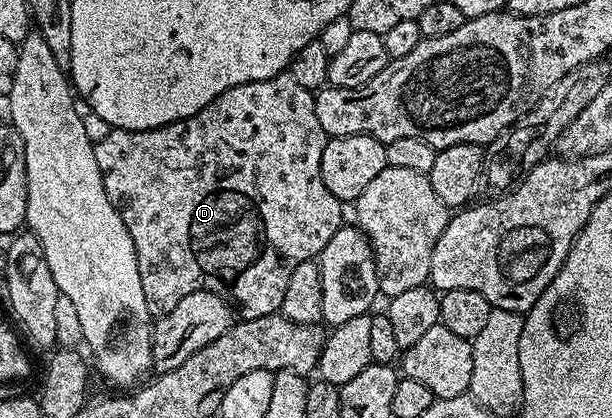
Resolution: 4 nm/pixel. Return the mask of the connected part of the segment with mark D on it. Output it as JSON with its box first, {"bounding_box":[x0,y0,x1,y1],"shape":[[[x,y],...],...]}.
{"bounding_box":[94,74,343,319],"shape":[[[288,74],[273,76],[260,82],[248,82],[240,86],[232,86],[232,90],[224,90],[204,110],[192,114],[183,120],[165,124],[152,130],[124,130],[113,129],[103,140],[97,141],[94,146],[96,166],[102,175],[104,190],[116,206],[124,226],[128,226],[128,234],[132,234],[132,242],[136,246],[136,258],[140,270],[140,286],[144,290],[144,302],[148,302],[151,317],[166,316],[180,298],[188,298],[196,290],[208,290],[217,296],[223,296],[228,301],[242,307],[241,319],[264,318],[282,311],[284,290],[288,290],[288,278],[292,278],[292,270],[300,266],[300,262],[317,258],[328,238],[336,234],[338,228],[343,227],[343,201],[338,200],[324,186],[324,178],[320,178],[320,158],[324,158],[324,146],[328,139],[326,131],[320,126],[316,118],[314,105],[315,93],[309,92],[304,86],[296,83],[296,78]]]}

